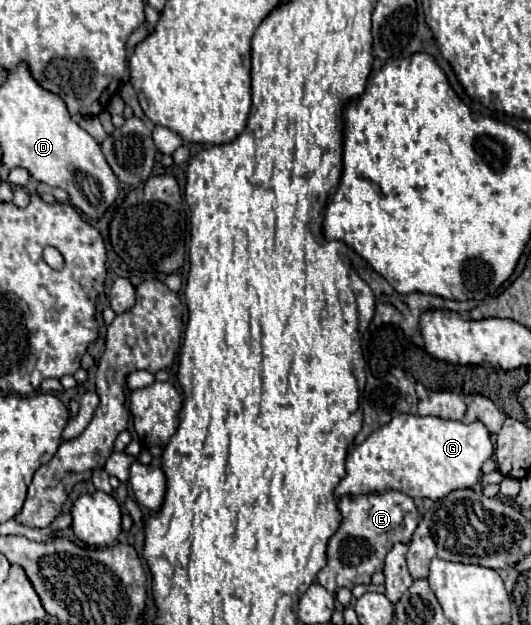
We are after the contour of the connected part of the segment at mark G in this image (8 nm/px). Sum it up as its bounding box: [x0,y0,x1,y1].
[335,415,493,499]

